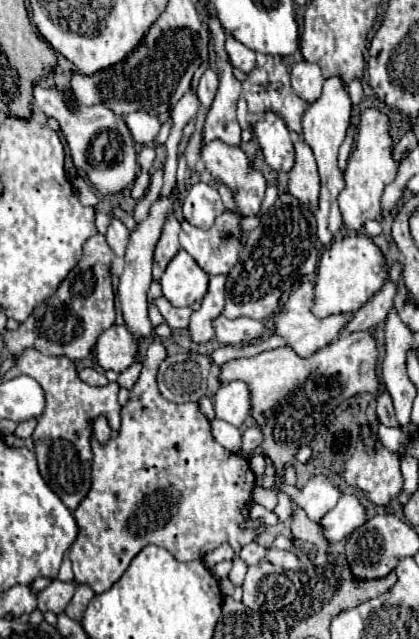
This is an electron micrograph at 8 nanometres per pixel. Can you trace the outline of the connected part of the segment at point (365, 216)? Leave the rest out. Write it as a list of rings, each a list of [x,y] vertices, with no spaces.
[[[376,106],[366,108],[360,114],[356,150],[348,158],[348,168],[344,172],[344,190],[338,196],[340,212],[348,230],[362,230],[366,220],[380,220],[380,196],[384,188],[394,182],[398,172],[398,162],[394,160],[394,140],[390,136],[390,118]]]

